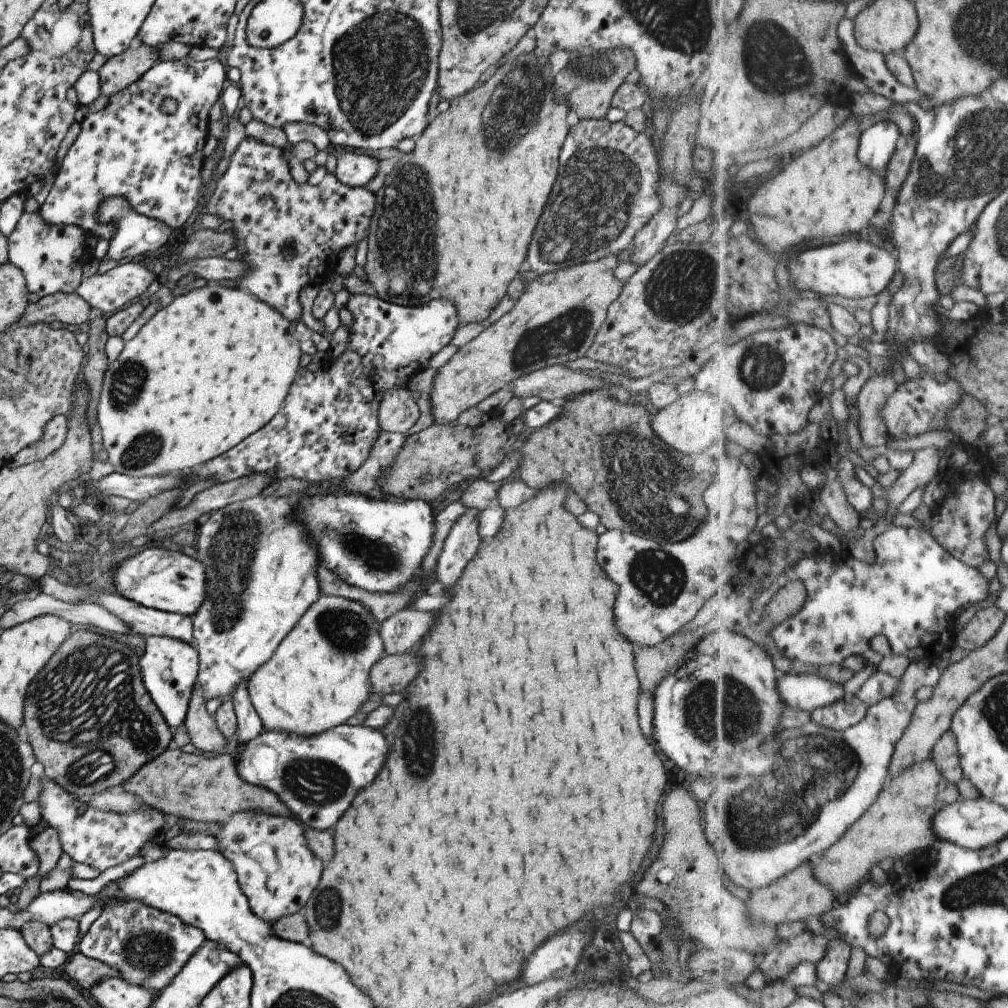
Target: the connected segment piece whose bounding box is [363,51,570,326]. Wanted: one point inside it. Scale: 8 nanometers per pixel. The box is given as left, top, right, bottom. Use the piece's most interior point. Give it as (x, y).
(462, 213)

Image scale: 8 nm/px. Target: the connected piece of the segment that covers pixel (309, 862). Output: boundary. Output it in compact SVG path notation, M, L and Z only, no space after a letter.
M240 811L232 813L230 820L219 828L214 836L216 851L220 851L232 863L241 891L257 917L274 924L306 906L320 882L324 866L307 843L306 827L294 816Z

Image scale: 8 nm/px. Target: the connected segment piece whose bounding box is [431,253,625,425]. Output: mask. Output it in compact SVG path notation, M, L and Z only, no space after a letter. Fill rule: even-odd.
M612 253L595 261L539 274L534 280L527 282L524 293L509 312L477 334L476 338L461 346L458 352L437 370L431 388L431 408L435 424L445 425L455 421L464 411L476 407L490 394L501 388L508 388L518 377L550 365L563 365L587 356L587 350L593 345L598 330L607 319L607 308L620 296L625 284L614 276L614 269L618 264L618 257Z

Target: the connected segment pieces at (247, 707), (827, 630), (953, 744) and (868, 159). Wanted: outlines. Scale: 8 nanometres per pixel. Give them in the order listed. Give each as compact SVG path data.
M246 681L238 684L231 698L237 716L237 732L239 734L238 741L235 741L233 745L240 746L262 732L264 725L249 697Z
M891 526L875 540L875 547L876 563L853 560L844 549L842 552L804 557L795 567L788 567L779 580L754 603L751 613L754 624L763 620L766 607L774 600L779 589L794 581L804 581L809 599L802 612L772 632L777 646L786 657L800 660L814 669L828 664L842 665L848 656L856 654L866 656L872 662L872 638L883 634L895 654L904 654L911 661L928 659L935 662L944 650L956 643L956 612L964 606L986 600L990 596L990 580L978 568L956 558L932 533L918 528Z
M952 729L936 745L933 758L951 783L957 784L964 780L966 774L960 754L959 738Z
M884 120L866 126L859 152L862 162L886 176L900 134L900 126L892 121Z

